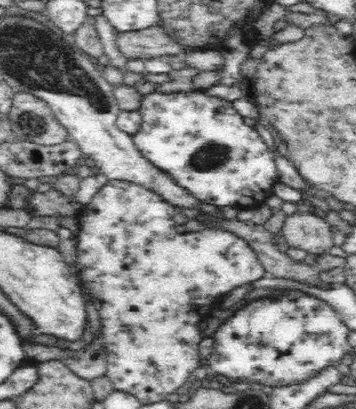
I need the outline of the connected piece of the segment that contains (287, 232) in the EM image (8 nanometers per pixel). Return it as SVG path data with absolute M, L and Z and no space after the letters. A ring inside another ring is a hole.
M315 213L287 217L281 237L291 249L303 249L309 257L319 257L333 247L333 227Z

